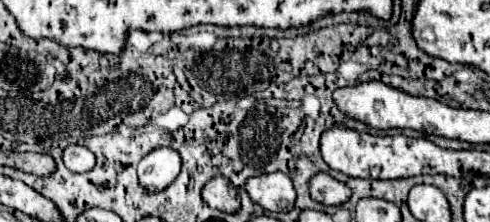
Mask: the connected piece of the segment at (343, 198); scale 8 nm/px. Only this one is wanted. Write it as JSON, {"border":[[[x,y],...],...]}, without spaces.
{"border":[[[318,173],[310,179],[310,195],[322,205],[342,205],[350,199],[350,187],[336,181],[328,173]]]}

